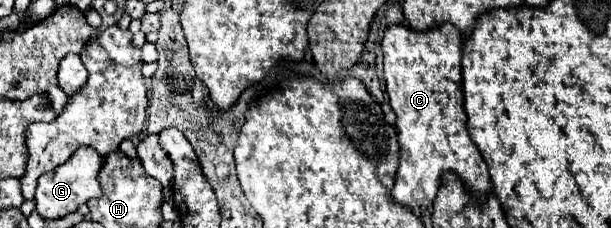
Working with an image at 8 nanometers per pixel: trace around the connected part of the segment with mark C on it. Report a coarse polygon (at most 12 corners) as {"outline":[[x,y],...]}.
{"outline":[[389,25],[393,197],[431,205],[443,171],[485,199],[467,131],[463,33]]}

